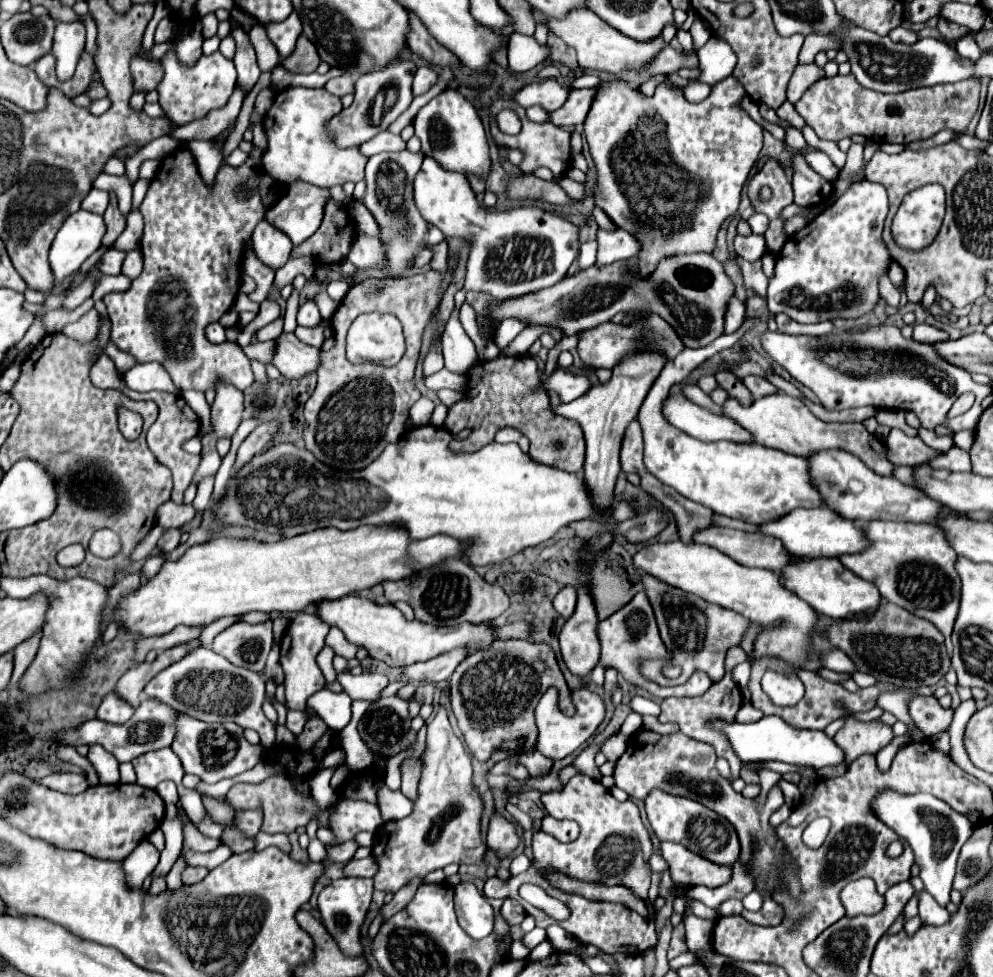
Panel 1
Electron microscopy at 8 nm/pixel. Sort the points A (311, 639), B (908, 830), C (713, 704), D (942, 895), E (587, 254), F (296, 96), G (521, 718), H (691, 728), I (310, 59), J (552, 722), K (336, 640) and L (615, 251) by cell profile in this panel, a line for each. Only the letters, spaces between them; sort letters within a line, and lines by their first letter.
A
B D
C H
E
F
G
I
J
K
L

